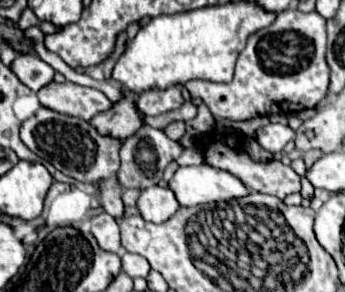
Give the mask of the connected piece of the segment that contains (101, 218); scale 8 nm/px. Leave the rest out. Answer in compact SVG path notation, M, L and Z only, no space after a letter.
M99 213L91 219L91 233L97 239L99 247L105 251L117 253L121 249L121 237L119 237L119 225L109 213Z

